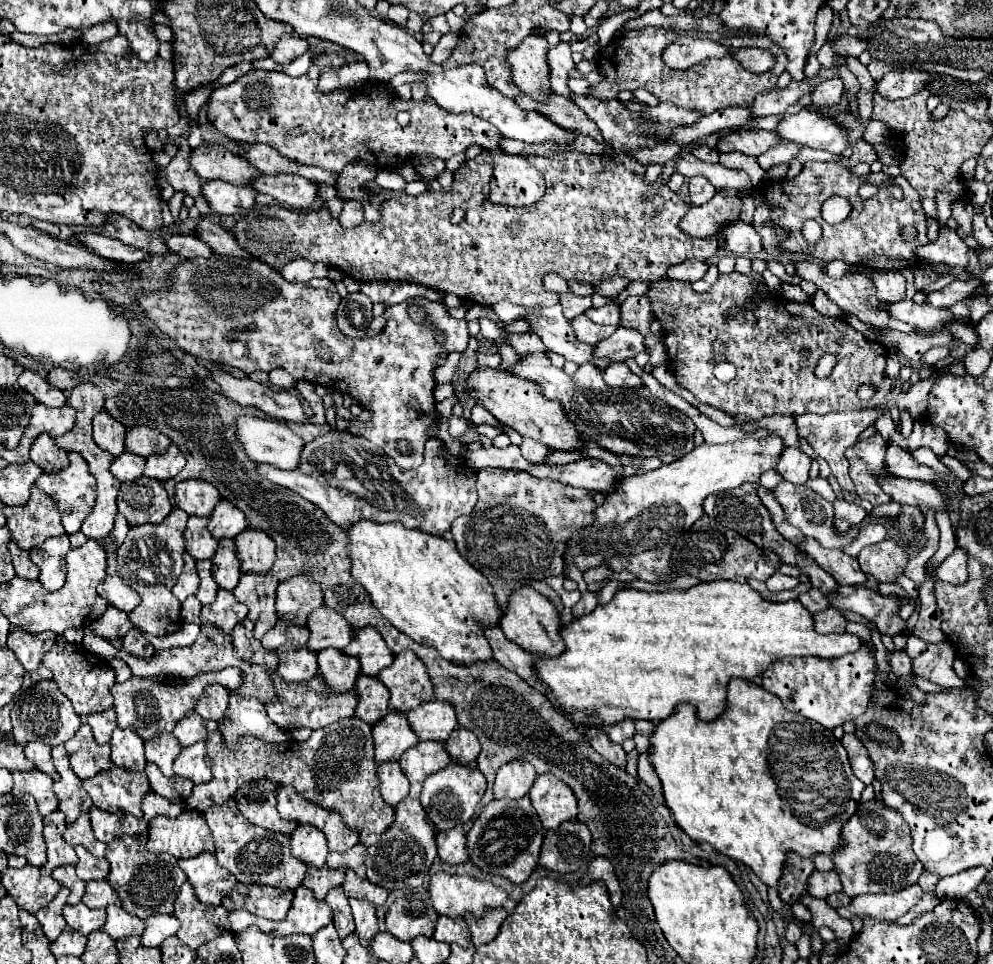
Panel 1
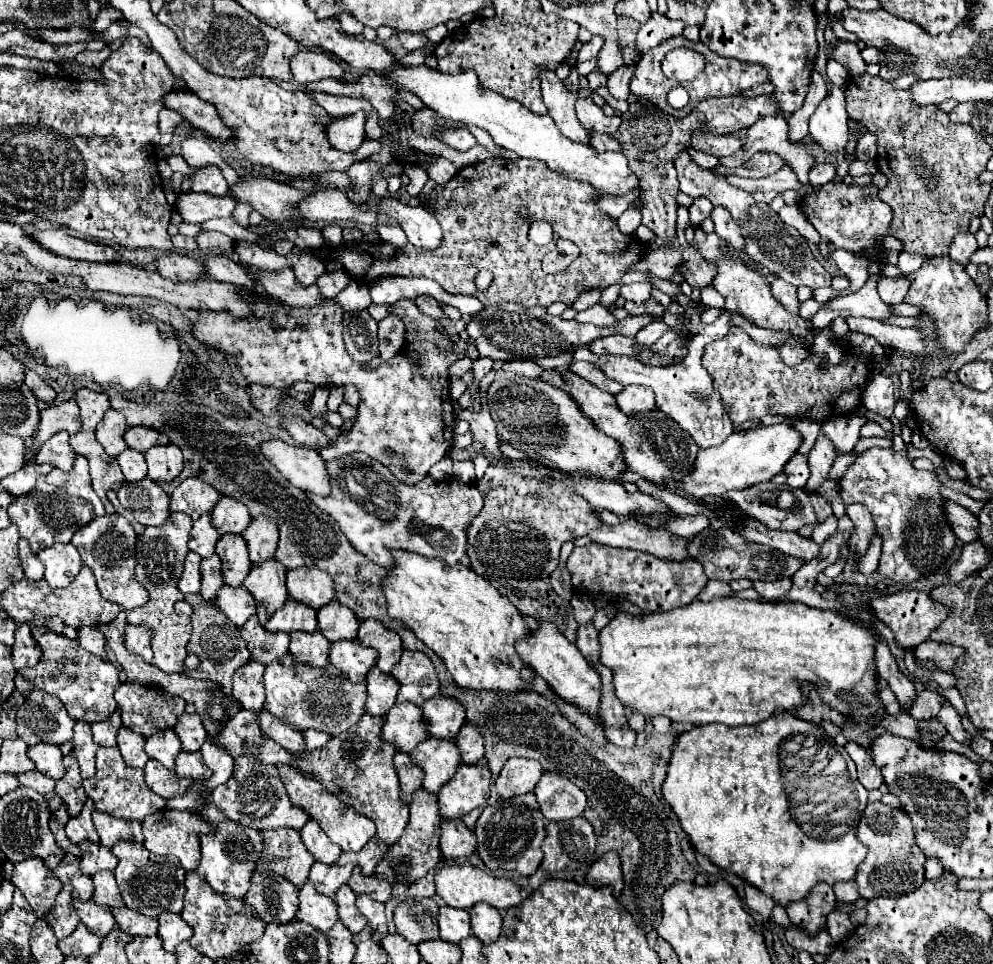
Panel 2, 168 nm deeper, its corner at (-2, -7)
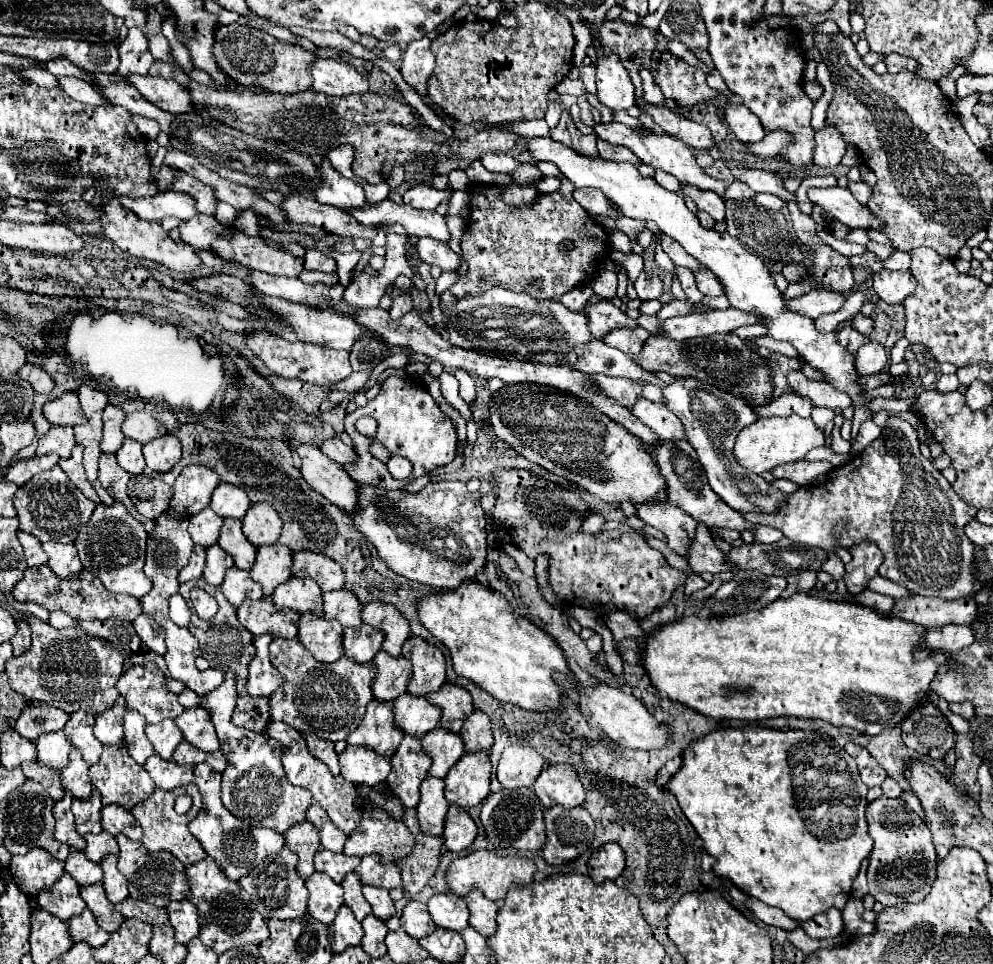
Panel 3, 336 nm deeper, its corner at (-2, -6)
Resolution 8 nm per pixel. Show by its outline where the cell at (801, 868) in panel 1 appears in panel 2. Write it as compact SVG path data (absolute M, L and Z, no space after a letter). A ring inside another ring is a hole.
M820 883L804 901L794 901L786 907L792 925L802 927L808 935L818 935L826 929L826 917L836 909L836 895L832 887Z

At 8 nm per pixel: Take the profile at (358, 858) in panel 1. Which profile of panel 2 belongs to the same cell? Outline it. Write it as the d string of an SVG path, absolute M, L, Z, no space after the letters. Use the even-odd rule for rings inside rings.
M376 837L372 841L368 841L368 845L364 845L364 849L356 851L356 853L342 853L338 859L338 865L346 865L346 863L354 863L358 867L362 867L362 871L366 875L376 871L376 865L382 861L384 853L388 851L386 845L382 845L382 841L378 841Z

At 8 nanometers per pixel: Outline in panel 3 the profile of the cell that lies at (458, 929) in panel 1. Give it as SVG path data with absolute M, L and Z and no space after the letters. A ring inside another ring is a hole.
M452 892L436 894L428 902L432 920L446 930L462 932L468 926L468 906L462 898L452 896Z

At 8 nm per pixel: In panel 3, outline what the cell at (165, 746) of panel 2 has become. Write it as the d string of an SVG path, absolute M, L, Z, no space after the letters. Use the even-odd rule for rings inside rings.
M164 720L160 724L148 724L146 736L162 760L170 760L174 748L182 742L182 734L176 728L174 720Z

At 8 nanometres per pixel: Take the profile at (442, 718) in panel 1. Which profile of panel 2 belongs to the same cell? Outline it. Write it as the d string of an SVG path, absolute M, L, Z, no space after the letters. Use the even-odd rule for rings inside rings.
M436 695L422 705L424 721L428 725L430 735L440 739L454 739L460 727L466 723L464 707L454 697Z

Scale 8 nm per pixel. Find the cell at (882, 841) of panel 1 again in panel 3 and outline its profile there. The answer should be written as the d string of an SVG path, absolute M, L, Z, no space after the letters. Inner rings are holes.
M880 796L866 808L868 834L874 840L870 864L866 870L870 894L882 906L896 906L900 902L920 902L936 878L936 850L924 820L912 812L902 798Z

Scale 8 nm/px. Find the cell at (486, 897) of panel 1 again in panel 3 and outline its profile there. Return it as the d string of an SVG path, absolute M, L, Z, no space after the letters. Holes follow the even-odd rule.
M476 850L468 856L460 856L454 858L446 870L446 884L450 888L452 894L466 898L472 890L482 890L484 896L488 900L500 902L504 900L506 892L510 890L510 886L528 886L532 882L534 876L534 862L528 858L518 858L518 856L496 856L494 852L486 852L486 850Z

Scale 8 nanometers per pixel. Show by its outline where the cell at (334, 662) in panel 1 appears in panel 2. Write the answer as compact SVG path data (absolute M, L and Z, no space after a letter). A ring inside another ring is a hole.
M336 641L330 647L330 663L346 673L352 683L362 683L368 669L376 663L376 651L372 647L362 647L358 641Z

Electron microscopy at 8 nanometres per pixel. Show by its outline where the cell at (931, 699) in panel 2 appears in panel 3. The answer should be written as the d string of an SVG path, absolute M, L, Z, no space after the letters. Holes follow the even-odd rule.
M968 702L950 704L950 710L952 710L954 714L958 714L958 716L962 716L964 720L970 720L970 718L974 716L974 708L972 708L972 704L968 704Z

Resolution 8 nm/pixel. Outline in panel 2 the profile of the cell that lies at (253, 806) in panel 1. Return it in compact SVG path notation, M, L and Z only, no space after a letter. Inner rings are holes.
M254 745L248 749L248 753L242 753L236 763L232 777L224 783L218 785L212 791L212 803L232 821L254 827L254 829L278 829L278 827L292 827L292 829L302 829L304 823L310 819L304 809L294 807L288 799L288 793L284 789L284 783L280 781L278 769L274 765L264 765L260 763L258 757L260 745Z

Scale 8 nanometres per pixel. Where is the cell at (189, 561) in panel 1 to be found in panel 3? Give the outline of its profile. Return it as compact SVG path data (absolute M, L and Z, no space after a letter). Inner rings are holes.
M194 546L188 564L178 574L178 582L186 584L186 582L192 582L192 580L200 580L204 576L204 566L206 566L204 548L202 546Z

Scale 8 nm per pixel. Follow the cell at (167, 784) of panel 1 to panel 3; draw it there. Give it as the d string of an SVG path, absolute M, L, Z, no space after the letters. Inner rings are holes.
M152 754L146 760L144 768L150 774L150 778L156 782L156 786L162 790L174 790L174 788L186 786L194 780L190 766L178 766L174 762L160 760L160 756L156 756L156 754Z

